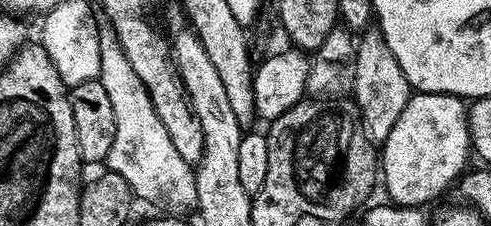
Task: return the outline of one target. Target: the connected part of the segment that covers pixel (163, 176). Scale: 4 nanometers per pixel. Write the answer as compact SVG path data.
M101 17L99 29L100 73L98 79L115 110L116 131L114 144L105 165L119 173L138 199L165 199L175 209L193 208L198 204L197 178L194 168L179 156L165 125L161 123L148 90L135 73L125 55L112 23Z

